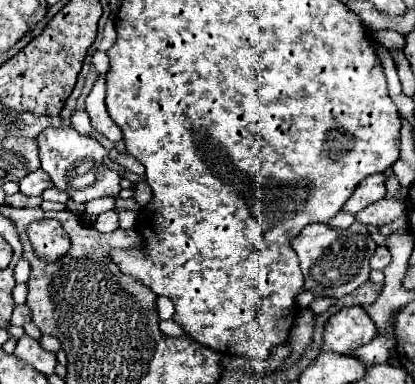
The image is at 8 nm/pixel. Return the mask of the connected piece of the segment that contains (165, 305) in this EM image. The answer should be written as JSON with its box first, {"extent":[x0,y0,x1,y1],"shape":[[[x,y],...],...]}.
{"extent":[157,296,175,320],"shape":[[[159,296],[157,298],[157,314],[159,314],[159,318],[169,320],[173,316],[173,312],[175,312],[173,302],[169,298],[165,298],[165,296]]]}

